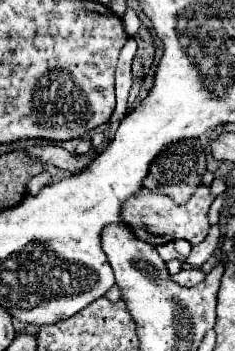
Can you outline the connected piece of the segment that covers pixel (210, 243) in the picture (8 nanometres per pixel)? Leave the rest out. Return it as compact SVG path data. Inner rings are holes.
M215 225L215 227L211 227L209 229L209 235L205 237L205 241L201 241L201 245L195 245L193 249L191 249L191 253L189 253L189 257L185 259L185 263L189 263L191 267L199 267L199 265L203 265L211 255L213 255L213 251L215 251L215 247L217 247L217 243L219 243L219 227Z

